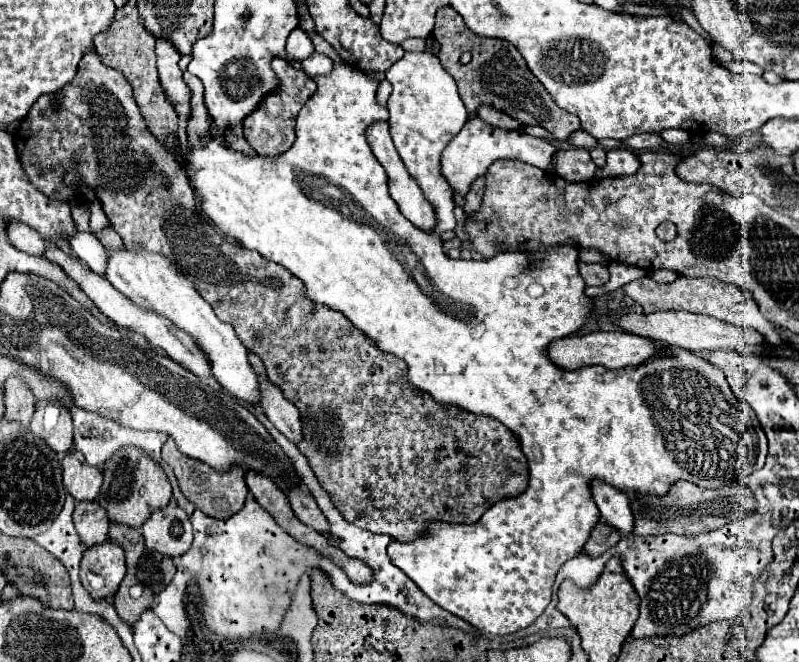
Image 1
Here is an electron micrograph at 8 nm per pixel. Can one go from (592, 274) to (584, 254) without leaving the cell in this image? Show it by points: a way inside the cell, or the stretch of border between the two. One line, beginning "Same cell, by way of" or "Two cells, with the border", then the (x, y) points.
Two cells, with the border (579, 260), (583, 263), (607, 265)

